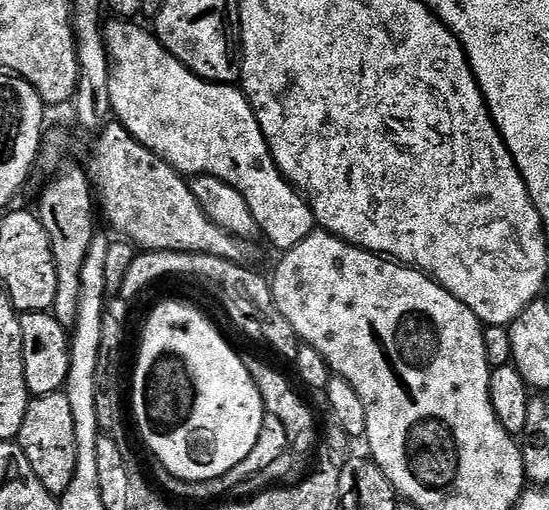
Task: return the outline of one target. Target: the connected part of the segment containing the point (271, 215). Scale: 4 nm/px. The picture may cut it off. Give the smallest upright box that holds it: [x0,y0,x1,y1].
[103,20,315,252]

